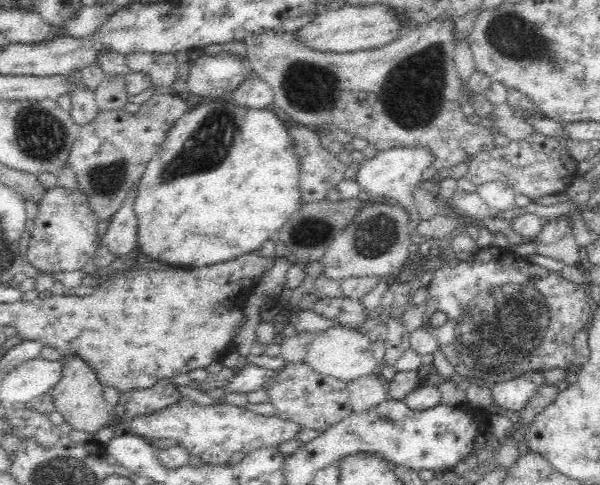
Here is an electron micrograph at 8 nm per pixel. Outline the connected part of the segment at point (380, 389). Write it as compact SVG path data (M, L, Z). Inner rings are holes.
M378 373L349 382L347 389L353 414L363 414L389 399L385 381Z

